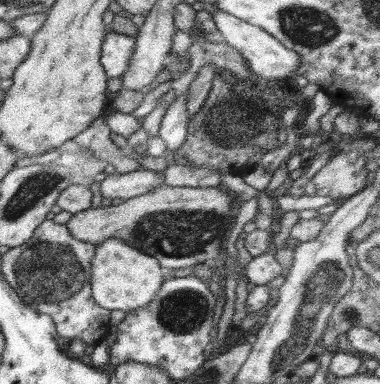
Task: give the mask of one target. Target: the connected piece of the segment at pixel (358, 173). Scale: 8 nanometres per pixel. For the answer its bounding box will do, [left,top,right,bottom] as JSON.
[311,150,364,201]

